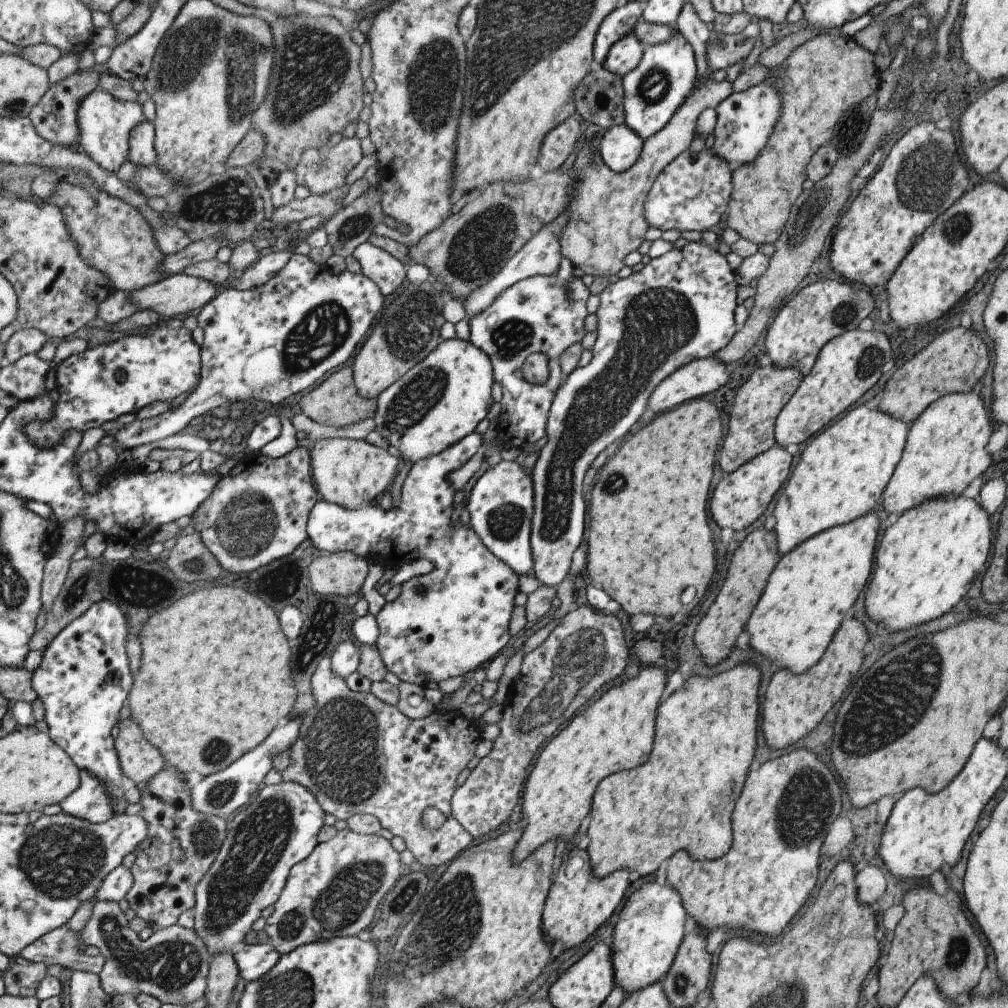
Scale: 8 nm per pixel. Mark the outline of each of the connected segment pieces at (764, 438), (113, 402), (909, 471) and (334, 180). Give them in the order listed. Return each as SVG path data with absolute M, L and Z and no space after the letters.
M771 365L758 367L734 394L727 434L723 445L716 455L723 474L733 472L739 465L776 444L774 439L774 422L777 413L787 404L795 389L799 386L802 374L793 367L781 368Z
M163 323L145 336L133 334L107 343L95 343L95 348L86 348L82 352L70 355L60 362L55 373L55 389L59 397L52 408L50 417L31 419L24 424L22 433L36 447L49 449L64 439L64 432L81 433L89 428L97 428L109 420L115 420L121 414L138 413L141 408L155 401L173 405L173 400L181 400L191 392L199 382L200 347L191 340L191 331L185 327L172 329Z
M976 389L971 393L951 393L934 400L909 424L901 458L882 492L879 505L887 514L899 516L924 501L932 499L946 501L961 495L965 487L977 476L981 476L991 464L990 454L985 452L985 444L993 430L995 426L990 416L987 416L987 410Z
M353 136L351 139L335 139L333 142L319 146L319 148L305 148L303 150L305 153L299 156L300 158L292 171L295 175L296 185L308 187L312 194L344 185L346 174L362 157L359 141Z

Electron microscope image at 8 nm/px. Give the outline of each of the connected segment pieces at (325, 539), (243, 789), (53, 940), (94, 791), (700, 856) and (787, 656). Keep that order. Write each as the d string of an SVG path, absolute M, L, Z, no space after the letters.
M475 431L467 436L464 436L461 440L458 440L455 444L448 446L445 450L439 451L437 454L424 458L422 461L414 462L407 472L405 479L402 482L400 490L400 502L396 510L389 508L387 512L383 512L376 501L373 504L363 505L356 509L348 509L336 504L331 504L325 501L321 501L317 498L314 507L308 514L306 520L306 538L309 539L312 546L314 546L320 553L336 553L339 551L351 551L356 555L362 556L367 560L370 556L377 558L376 563L383 562L384 570L386 574L392 573L404 562L410 562L417 558L426 558L431 562L433 568L427 575L419 575L411 577L401 585L401 592L394 600L386 602L382 608L374 616L376 620L376 627L378 628L378 637L374 642L374 645L378 648L379 656L385 665L387 671L392 672L397 676L400 681L406 683L415 683L416 685L425 687L425 684L429 682L439 683L440 680L445 680L454 676L465 674L465 672L475 671L481 664L485 664L487 660L493 659L495 654L498 654L499 650L505 646L507 640L509 640L509 632L507 631L507 624L509 624L509 616L511 616L511 610L516 604L516 597L519 593L517 589L518 576L507 566L504 562L501 562L498 558L495 558L486 548L483 543L477 538L477 535L472 531L470 526L468 528L462 528L459 526L459 521L456 526L449 528L449 515L451 514L451 505L453 504L454 490L451 487L451 483L448 479L448 474L457 470L460 466L463 466L475 452L480 451L482 448L481 435Z
M294 711L291 713L291 717L287 717L284 722L281 721L277 724L267 735L267 738L264 738L263 742L260 742L255 748L242 754L227 768L203 777L195 786L190 788L191 804L194 809L203 814L213 815L215 818L227 818L239 806L245 806L247 800L251 798L251 794L259 788L263 777L270 771L272 758L283 751L288 752L289 747L297 740L302 720L299 712Z
M67 923L28 944L18 956L28 962L43 962L46 966L57 964L65 975L73 971L97 974L104 961L102 955L90 957L83 953L77 932L71 931Z
M79 769L77 788L58 805L62 812L91 823L114 817L112 798L106 791L106 784L85 769Z
M741 664L741 666L731 668L731 670L727 670L727 672L719 674L719 676L711 676L711 678L693 676L677 692L673 692L671 696L667 696L667 700L655 712L655 738L653 738L653 750L651 750L649 760L643 766L639 766L639 768L635 768L631 772L619 772L619 774L607 776L605 780L599 781L594 790L591 812L589 812L591 818L586 830L589 842L584 851L587 853L589 866L595 878L606 877L616 870L621 870L621 868L625 868L629 872L635 870L639 876L653 874L659 868L659 864L663 860L667 860L667 858L673 856L677 850L685 850L688 856L697 862L714 861L721 858L729 850L732 840L729 814L731 814L733 804L735 804L735 800L739 796L739 790L741 790L741 784L745 780L747 766L749 766L749 762L753 758L755 742L757 742L757 708L759 708L757 706L757 686L759 686L759 672L757 672L757 668L751 666L751 664Z
M867 513L844 525L817 533L799 544L795 550L791 550L791 554L784 554L779 558L763 587L765 594L759 598L749 620L745 622L745 632L749 634L749 648L773 662L777 668L789 670L791 674L803 674L807 672L807 668L815 666L815 662L825 652L831 636L839 628L841 620L850 615L851 606L855 604L859 592L863 590L871 574L878 526L876 515Z

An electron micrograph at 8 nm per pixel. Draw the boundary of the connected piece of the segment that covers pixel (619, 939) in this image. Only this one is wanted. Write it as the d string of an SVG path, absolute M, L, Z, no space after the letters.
M654 881L643 883L638 890L628 897L617 916L617 923L613 928L609 946L613 980L615 986L619 987L624 995L637 993L645 989L646 986L657 983L660 978L663 978L663 975L667 974L681 944L683 926L685 926L685 912L681 899L676 890L672 889L667 883L656 884Z

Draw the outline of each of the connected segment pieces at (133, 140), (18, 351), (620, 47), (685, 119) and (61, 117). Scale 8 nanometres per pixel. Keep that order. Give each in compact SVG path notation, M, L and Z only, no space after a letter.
M143 119L130 130L130 135L127 137L127 159L135 164L153 165L156 157L153 143L154 128L152 122Z
M16 327L15 332L9 337L4 344L3 364L9 364L17 360L20 356L37 353L39 348L48 341L40 330L22 329Z
M632 32L629 33L609 47L601 68L622 78L637 66L644 46L632 35Z
M712 76L697 79L686 100L677 108L670 121L655 134L646 138L642 144L639 158L625 172L614 173L609 170L594 150L592 161L588 164L582 179L575 184L576 197L567 206L568 220L560 231L560 253L569 260L574 268L580 268L584 274L593 277L615 276L624 266L623 258L643 242L645 231L649 227L644 217L644 202L655 177L680 152L691 144L695 119L706 108L716 108L717 104L729 96L731 82L724 79L713 82Z
M94 66L88 70L77 70L74 74L65 78L62 82L54 86L48 86L45 94L37 101L37 104L31 108L27 116L33 127L34 132L42 139L59 143L64 147L77 148L76 138L79 131L76 125L76 110L79 101L89 94L93 89L99 89L97 84L97 75L103 68Z

